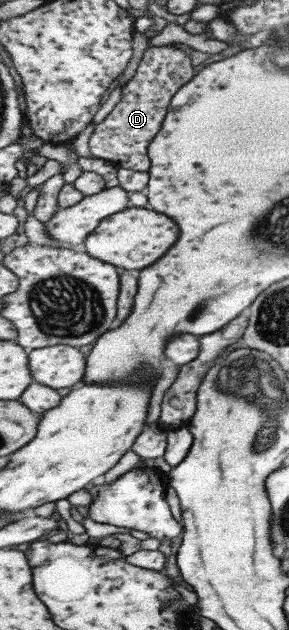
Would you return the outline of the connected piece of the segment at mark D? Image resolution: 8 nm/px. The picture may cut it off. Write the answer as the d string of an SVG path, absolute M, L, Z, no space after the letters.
M175 46L149 47L139 62L136 74L122 87L122 98L106 118L96 125L95 132L88 137L93 158L109 161L117 168L125 167L139 172L147 172L151 168L150 144L162 129L163 122L169 112L169 105L178 91L195 79L195 72L191 56L185 50Z

